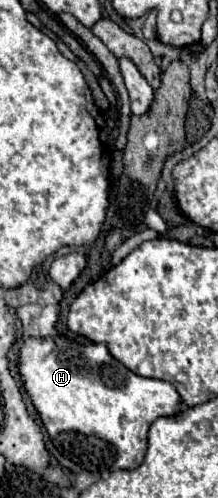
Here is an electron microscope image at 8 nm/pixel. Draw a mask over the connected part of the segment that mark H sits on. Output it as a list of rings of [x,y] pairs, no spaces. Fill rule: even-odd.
[[[63,335],[23,339],[17,373],[21,375],[23,387],[35,411],[39,413],[55,449],[69,461],[93,473],[139,467],[145,457],[147,433],[151,423],[159,417],[175,415],[181,407],[181,397],[171,383],[135,375],[123,363],[119,363],[105,345],[81,345]]]

